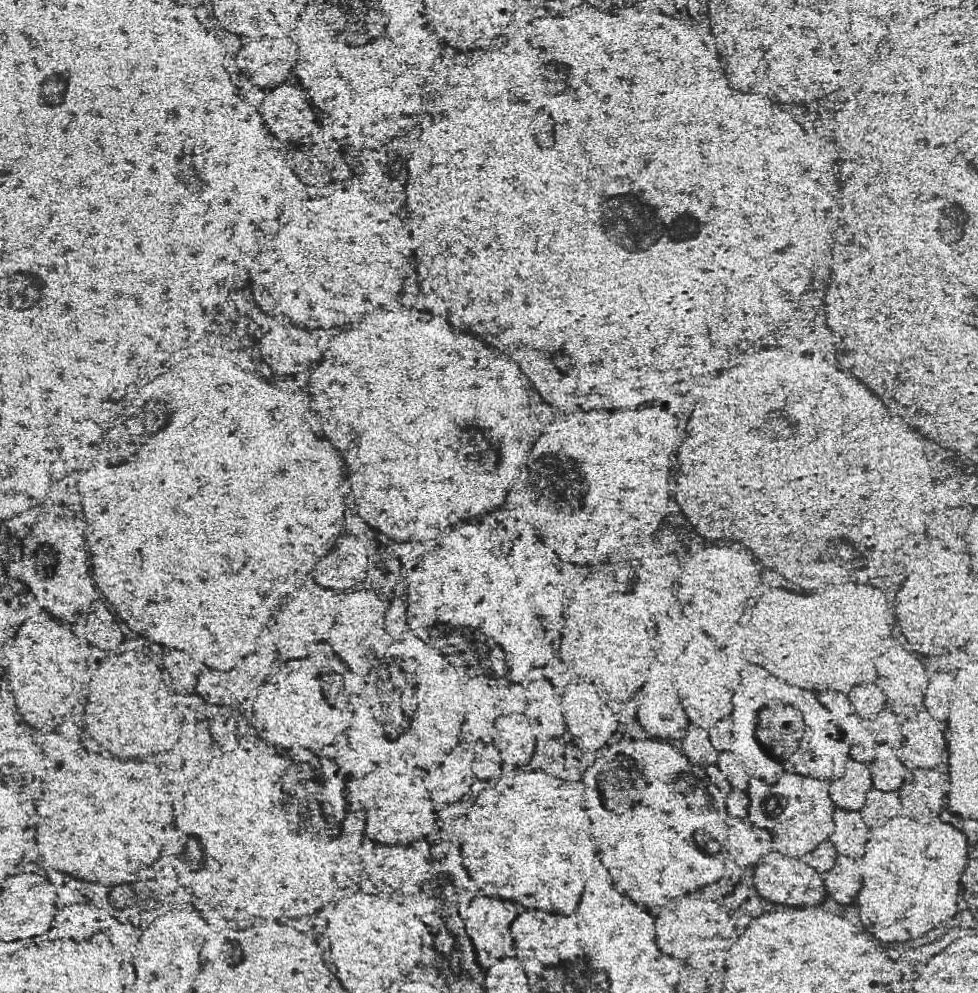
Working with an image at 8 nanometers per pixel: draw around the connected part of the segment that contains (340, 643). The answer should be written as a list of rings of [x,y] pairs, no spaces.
[[[374,590],[350,592],[340,596],[336,602],[336,622],[330,628],[326,640],[354,674],[364,674],[368,666],[392,644],[384,632],[384,606],[386,602]]]

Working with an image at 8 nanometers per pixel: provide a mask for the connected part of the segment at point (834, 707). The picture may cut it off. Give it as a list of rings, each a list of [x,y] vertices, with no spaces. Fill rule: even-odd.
[[[824,690],[818,694],[820,704],[824,704],[834,716],[836,720],[844,722],[848,718],[848,714],[852,712],[852,704],[848,700],[846,692],[838,692],[838,690]]]

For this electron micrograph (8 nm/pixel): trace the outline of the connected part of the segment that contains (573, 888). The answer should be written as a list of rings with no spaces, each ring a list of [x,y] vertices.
[[[526,770],[486,788],[476,802],[460,826],[459,842],[464,864],[478,888],[488,896],[520,902],[526,908],[542,912],[574,910],[598,860],[586,806],[576,790],[542,770]]]

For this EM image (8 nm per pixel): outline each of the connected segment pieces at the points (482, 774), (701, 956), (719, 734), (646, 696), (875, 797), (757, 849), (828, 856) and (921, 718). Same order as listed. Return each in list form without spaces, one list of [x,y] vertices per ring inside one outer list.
[[[484,744],[476,748],[476,758],[472,762],[474,776],[482,782],[494,782],[500,778],[504,770],[504,760],[500,756],[500,750],[494,744]]]
[[[682,898],[668,904],[656,920],[656,944],[658,948],[682,962],[688,962],[693,968],[707,968],[713,965],[718,952],[726,952],[731,945],[735,931],[734,920],[714,902]]]
[[[724,718],[710,728],[710,740],[718,752],[724,752],[730,746],[730,732],[732,732],[732,720],[730,718]]]
[[[654,662],[646,674],[646,684],[642,686],[640,694],[638,694],[638,720],[642,724],[642,728],[652,736],[652,738],[660,738],[660,740],[668,740],[668,738],[676,738],[676,740],[684,740],[686,730],[690,726],[688,716],[684,712],[682,702],[676,698],[674,692],[674,680],[672,680],[672,672],[666,670],[664,666],[660,666],[658,662]]]
[[[872,788],[872,792],[868,794],[868,804],[860,810],[860,814],[868,828],[878,828],[884,826],[890,818],[894,818],[898,810],[900,798],[894,792]]]
[[[744,818],[728,820],[728,842],[726,852],[728,860],[740,868],[756,866],[764,852],[772,850],[772,838],[766,830],[752,828]]]
[[[828,842],[820,844],[818,848],[814,848],[812,852],[808,852],[808,854],[802,856],[804,864],[808,864],[810,868],[816,868],[818,872],[824,872],[824,870],[832,868],[834,858],[836,858],[836,852],[834,852],[832,844],[828,844]]]
[[[926,710],[902,722],[906,744],[898,750],[900,762],[906,768],[938,766],[946,748],[942,724],[936,722]]]

